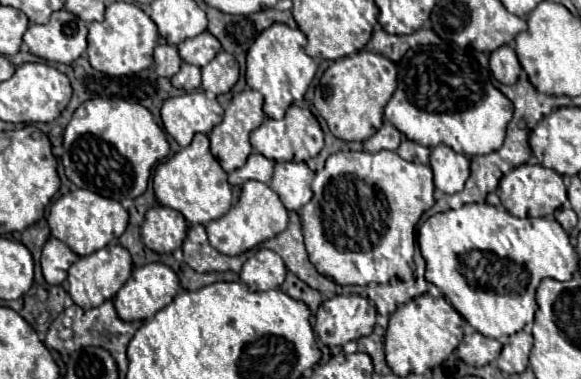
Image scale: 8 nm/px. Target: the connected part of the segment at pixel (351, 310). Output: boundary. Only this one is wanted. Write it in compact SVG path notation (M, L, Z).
M340 294L322 302L314 316L314 334L326 346L344 346L350 340L358 340L362 336L372 334L376 324L376 308L360 294Z

